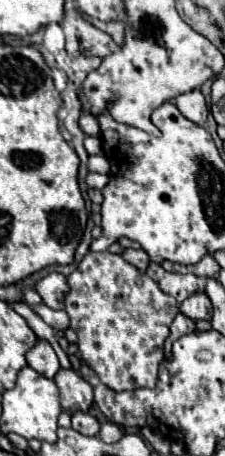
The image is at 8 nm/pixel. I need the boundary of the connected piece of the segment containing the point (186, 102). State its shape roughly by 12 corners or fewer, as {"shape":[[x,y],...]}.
{"shape":[[200,89],[176,97],[178,111],[192,123],[206,123]]}

